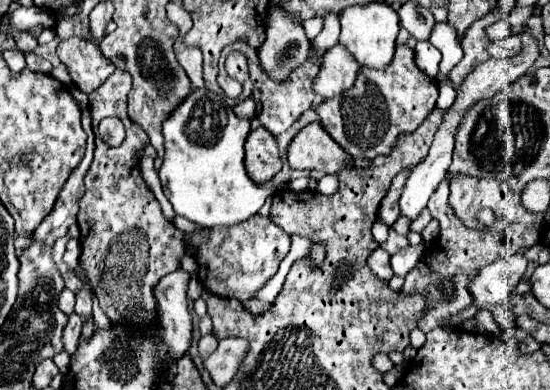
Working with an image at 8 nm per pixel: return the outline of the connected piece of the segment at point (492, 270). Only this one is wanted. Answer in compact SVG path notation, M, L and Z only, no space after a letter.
M513 255L509 259L497 259L483 267L471 281L469 293L477 309L489 309L491 305L501 305L507 309L509 295L521 281L527 269L527 259L523 255Z

